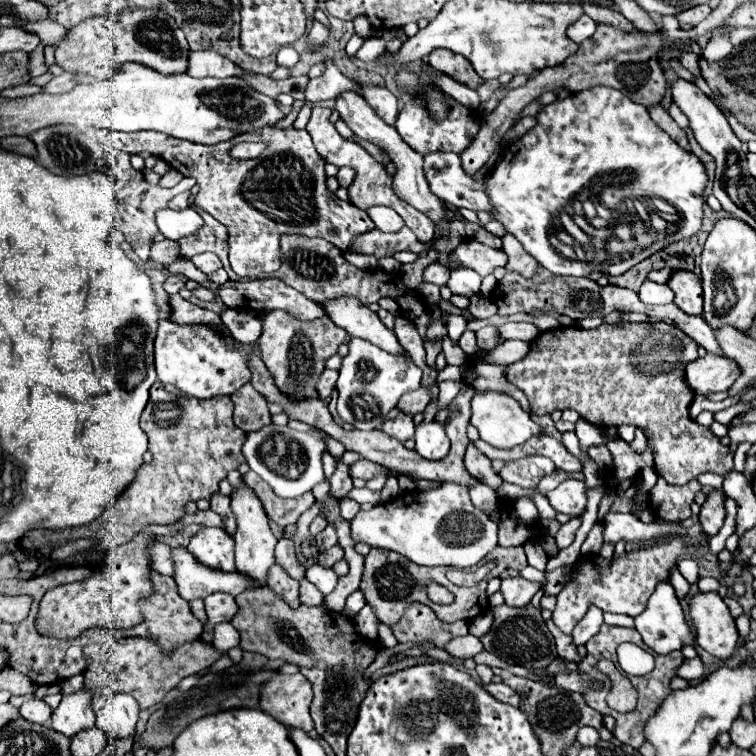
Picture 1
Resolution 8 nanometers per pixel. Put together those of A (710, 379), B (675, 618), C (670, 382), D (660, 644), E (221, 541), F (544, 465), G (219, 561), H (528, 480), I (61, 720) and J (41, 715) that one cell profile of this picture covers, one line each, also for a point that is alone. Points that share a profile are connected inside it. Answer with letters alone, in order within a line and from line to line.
A
B D
C
E G
F H
I
J

